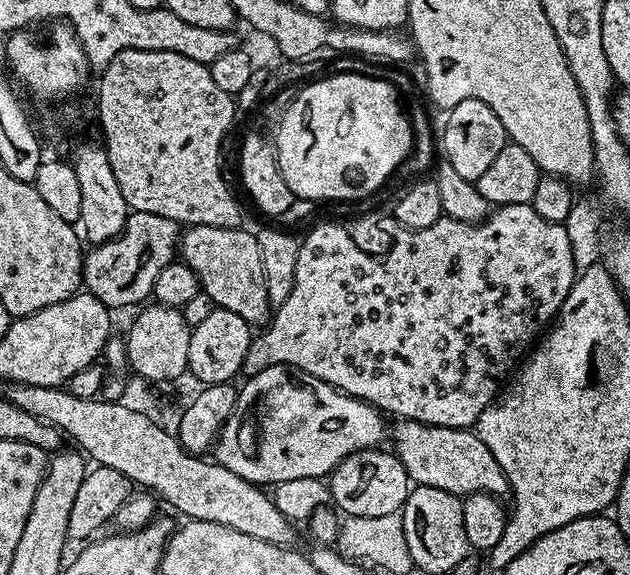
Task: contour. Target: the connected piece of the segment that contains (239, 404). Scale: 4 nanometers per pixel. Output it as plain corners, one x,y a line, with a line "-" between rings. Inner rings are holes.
266,366
263,370
259,370
256,374
251,374
245,379
246,383
240,386
238,390
238,399
232,408
232,412
228,416
228,420
222,425
222,431
212,447
213,457
224,468
228,468
228,472
236,472
236,476
240,476
244,480
255,484
277,484
284,480
304,480
305,478
325,479
336,467
343,462
350,454
356,454
360,450
373,450
379,445
378,442
382,437
387,437
388,426
382,423
384,419
383,411
370,405
369,402
361,402
358,398
353,398
350,394
343,394
341,390
330,386
324,380
320,380
316,376
312,376
303,370
297,370
295,366

